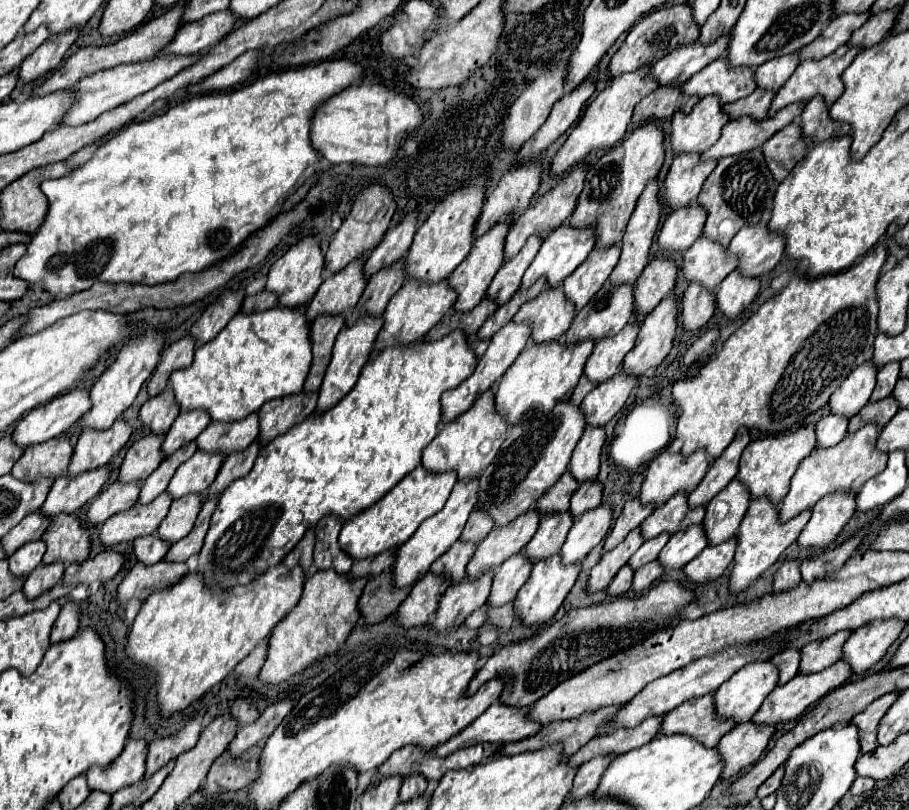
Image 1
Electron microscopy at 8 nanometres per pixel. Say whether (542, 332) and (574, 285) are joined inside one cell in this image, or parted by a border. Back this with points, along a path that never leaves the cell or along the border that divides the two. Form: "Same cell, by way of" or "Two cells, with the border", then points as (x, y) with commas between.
Two cells, with the border (562, 285), (562, 289), (564, 289), (566, 297), (569, 298), (569, 300), (573, 301), (576, 311)

